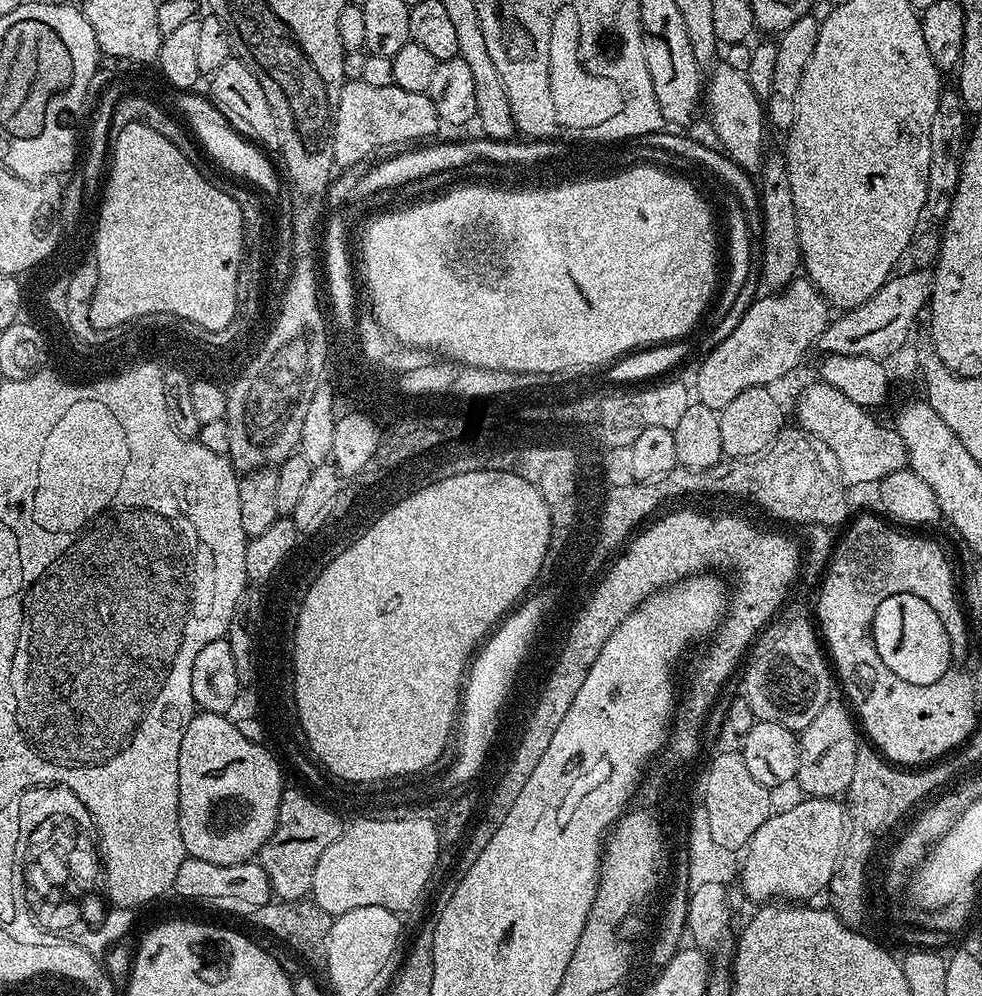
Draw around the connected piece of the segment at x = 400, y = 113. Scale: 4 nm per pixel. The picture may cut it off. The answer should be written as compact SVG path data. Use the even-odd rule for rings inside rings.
M350 80L345 83L342 94L338 98L338 110L336 120L332 124L332 145L334 146L335 167L352 168L360 164L371 152L379 148L392 148L395 144L408 146L414 142L424 142L427 136L432 136L436 128L441 127L438 114L434 110L434 102L430 102L427 92L415 92L414 90L402 90L395 84L390 86L366 86L361 80Z

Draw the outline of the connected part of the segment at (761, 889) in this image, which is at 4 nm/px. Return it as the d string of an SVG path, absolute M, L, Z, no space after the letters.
M804 798L801 804L788 808L785 812L777 811L769 820L758 826L758 834L748 843L742 856L738 884L755 902L768 902L773 898L787 898L792 902L808 902L811 896L825 891L831 881L837 865L841 861L846 835L846 808L836 798Z

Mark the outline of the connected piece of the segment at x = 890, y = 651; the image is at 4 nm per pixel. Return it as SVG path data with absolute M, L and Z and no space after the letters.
M913 593L894 594L886 598L874 614L872 634L882 662L903 681L919 686L929 685L953 667L950 638L946 636L941 619L922 598Z

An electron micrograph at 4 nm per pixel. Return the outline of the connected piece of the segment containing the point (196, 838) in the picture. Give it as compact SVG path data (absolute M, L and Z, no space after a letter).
M197 711L192 721L186 726L182 734L182 746L178 750L178 826L182 830L182 842L184 851L188 856L193 856L206 862L215 864L242 864L251 861L259 853L260 847L268 841L270 834L274 834L278 822L278 806L280 796L286 787L284 776L280 773L281 761L275 755L267 752L263 743L256 743L238 732L238 726L227 715L219 712Z

